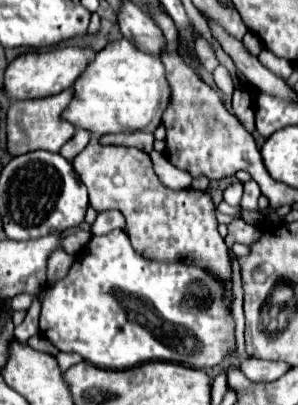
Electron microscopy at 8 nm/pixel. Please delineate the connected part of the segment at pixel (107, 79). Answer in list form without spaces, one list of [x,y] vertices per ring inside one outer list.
[[[124,38],[110,42],[104,50],[100,50],[96,54],[96,58],[88,64],[88,68],[76,80],[74,90],[76,90],[76,94],[70,102],[70,110],[66,108],[62,112],[62,118],[70,120],[78,128],[98,134],[98,136],[118,134],[118,132],[154,132],[162,124],[162,114],[170,106],[170,96],[172,96],[160,56],[142,52]]]

